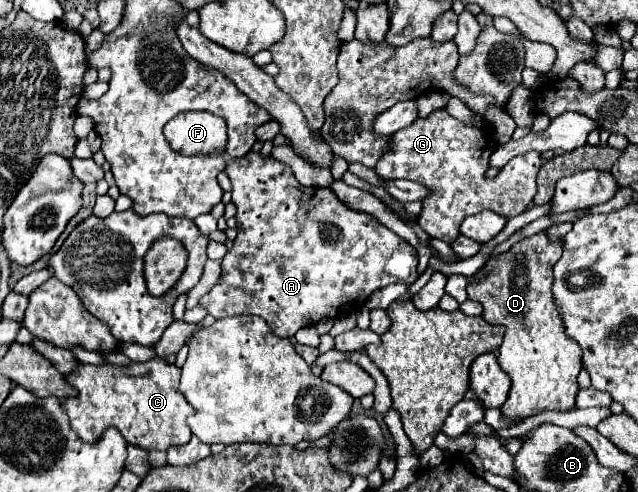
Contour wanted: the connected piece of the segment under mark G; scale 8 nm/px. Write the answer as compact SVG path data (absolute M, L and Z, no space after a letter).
M434 110L426 118L416 118L408 128L398 130L390 138L390 148L376 164L376 174L382 178L406 178L422 182L430 194L422 200L418 224L432 238L454 242L460 236L460 224L466 216L482 210L494 210L504 218L518 216L526 210L536 194L536 174L543 160L540 153L530 151L509 161L494 178L486 178L490 154L496 150L492 134L486 130L482 114L474 114L474 124L454 120L446 110Z

